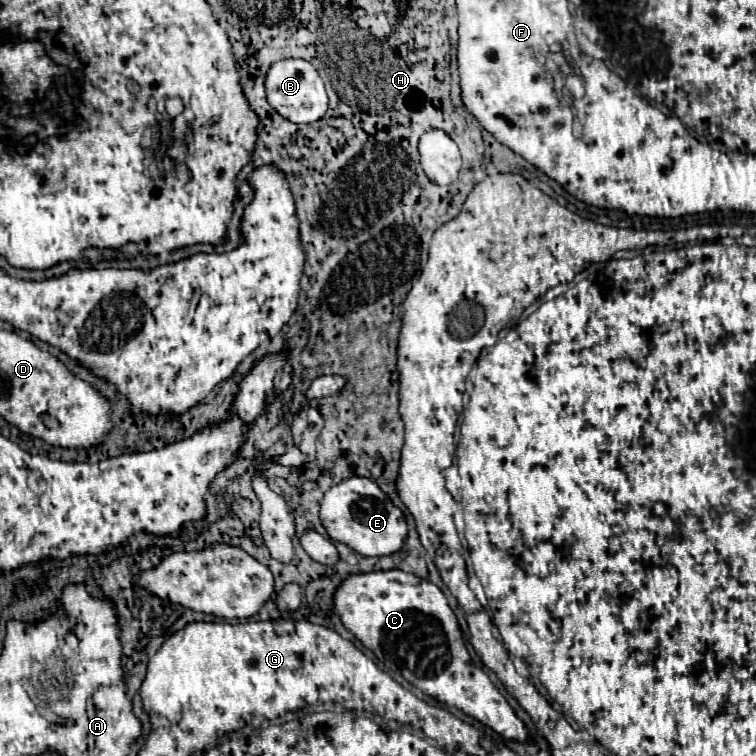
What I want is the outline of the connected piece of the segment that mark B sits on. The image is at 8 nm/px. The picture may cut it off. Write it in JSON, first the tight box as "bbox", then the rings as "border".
{"bbox":[266,59,328,123],"border":[[[282,59],[270,65],[266,75],[266,97],[268,103],[286,119],[292,123],[312,123],[324,117],[328,109],[328,97],[324,83],[320,81],[320,75],[308,61],[304,59]]]}

